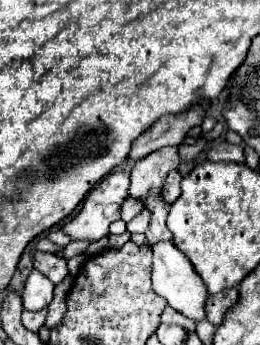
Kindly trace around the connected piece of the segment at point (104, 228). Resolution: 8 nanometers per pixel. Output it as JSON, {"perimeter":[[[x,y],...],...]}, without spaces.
{"perimeter":[[[115,170],[93,186],[83,208],[63,226],[63,232],[73,240],[91,240],[107,236],[109,224],[121,220],[121,206],[129,198],[129,174]]]}

